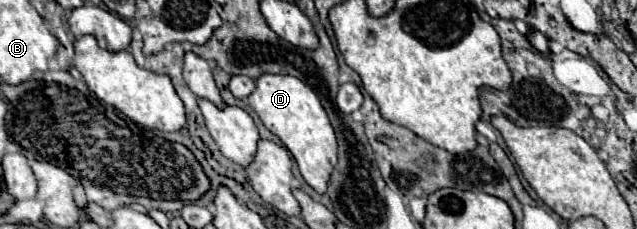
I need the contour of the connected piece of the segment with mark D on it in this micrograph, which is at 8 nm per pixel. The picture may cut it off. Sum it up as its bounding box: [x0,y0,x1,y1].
[247,74,337,194]

